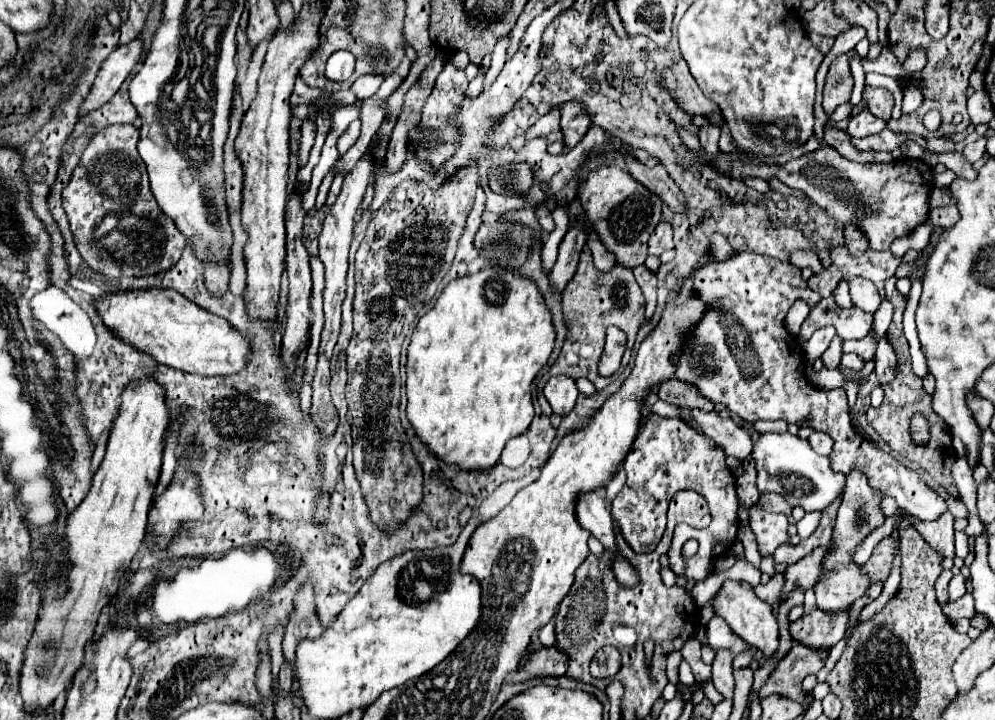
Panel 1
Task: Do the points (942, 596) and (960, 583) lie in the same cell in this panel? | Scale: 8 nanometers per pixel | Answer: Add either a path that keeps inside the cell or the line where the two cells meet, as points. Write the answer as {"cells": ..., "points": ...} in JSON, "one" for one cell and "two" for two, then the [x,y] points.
{"cells":"two","points":[[950,600],[948,588],[950,580],[953,577],[955,577],[956,573]]}

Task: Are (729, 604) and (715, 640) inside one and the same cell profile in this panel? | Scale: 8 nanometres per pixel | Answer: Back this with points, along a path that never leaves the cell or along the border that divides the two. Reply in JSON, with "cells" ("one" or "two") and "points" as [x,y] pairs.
{"cells":"two","points":[[715,615],[724,618],[732,632],[740,636],[751,648]]}

